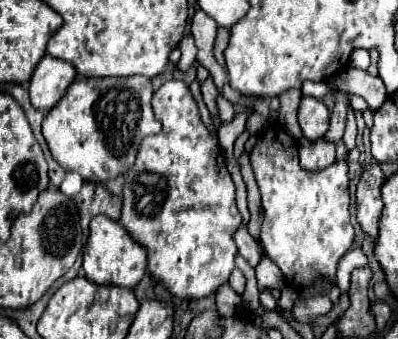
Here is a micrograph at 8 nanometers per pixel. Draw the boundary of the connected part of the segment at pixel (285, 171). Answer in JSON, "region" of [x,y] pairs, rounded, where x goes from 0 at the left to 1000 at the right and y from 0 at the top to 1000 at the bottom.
{"region":[[[678,378],[643,413],[628,448],[628,484],[658,572],[663,655],[653,714],[668,755],[698,779],[719,838],[744,855],[759,855],[799,814],[839,832],[844,779],[889,714],[874,625],[874,460],[844,472],[809,507],[759,501],[749,478],[749,419],[719,383]]]}

